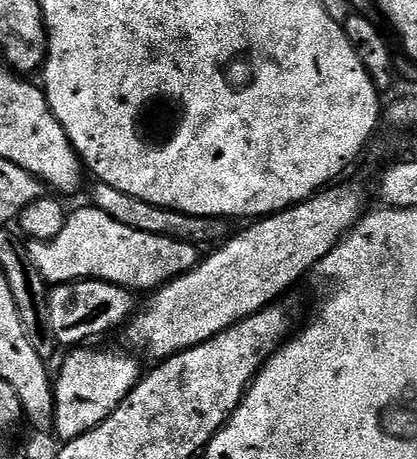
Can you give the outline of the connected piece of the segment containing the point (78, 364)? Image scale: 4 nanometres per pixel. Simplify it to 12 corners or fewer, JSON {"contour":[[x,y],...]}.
{"contour":[[73,348],[54,377],[64,443],[102,424],[142,376],[131,352]]}

